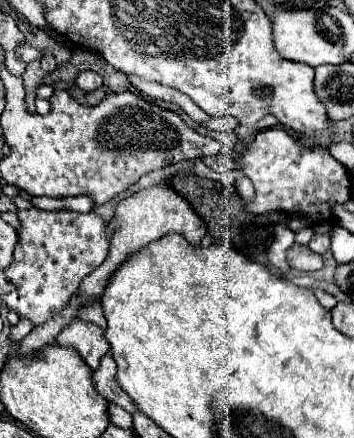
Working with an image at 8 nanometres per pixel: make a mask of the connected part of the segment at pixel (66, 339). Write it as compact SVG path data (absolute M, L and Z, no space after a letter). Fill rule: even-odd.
M73 319L65 329L61 329L61 333L57 335L57 343L65 347L75 347L91 369L99 367L99 359L109 351L103 329L81 319Z

